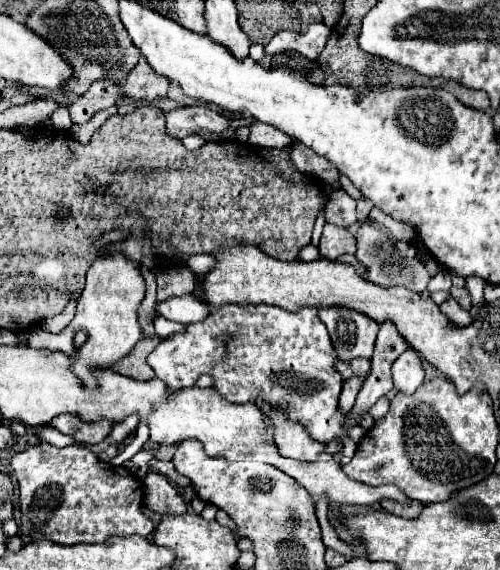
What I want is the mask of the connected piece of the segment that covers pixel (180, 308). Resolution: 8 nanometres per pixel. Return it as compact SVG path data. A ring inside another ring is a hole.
M192 294L158 302L156 312L160 316L164 316L164 318L168 318L172 322L180 322L184 326L192 324L192 322L200 322L208 314L208 310L204 306L200 306L200 302L196 302L196 298Z

